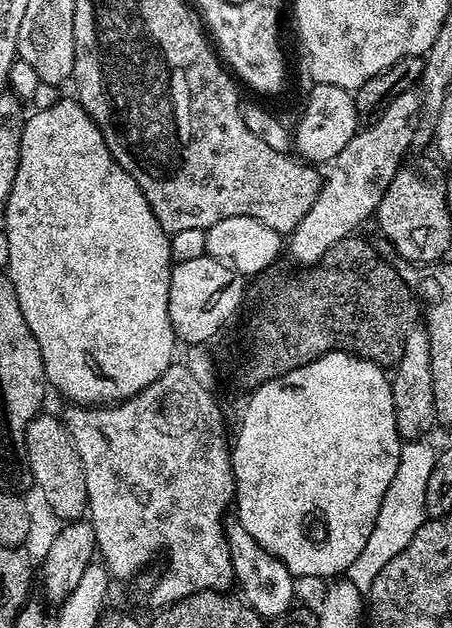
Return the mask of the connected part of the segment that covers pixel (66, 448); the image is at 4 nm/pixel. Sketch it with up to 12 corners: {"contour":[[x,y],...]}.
{"contour":[[61,417],[28,424],[33,485],[61,520],[87,513],[88,484]]}

